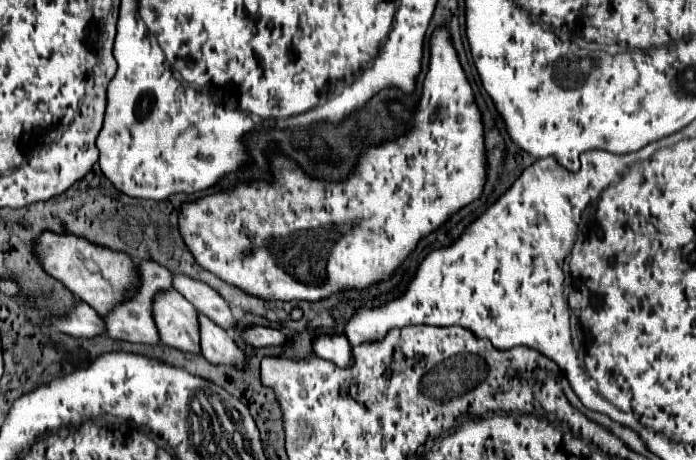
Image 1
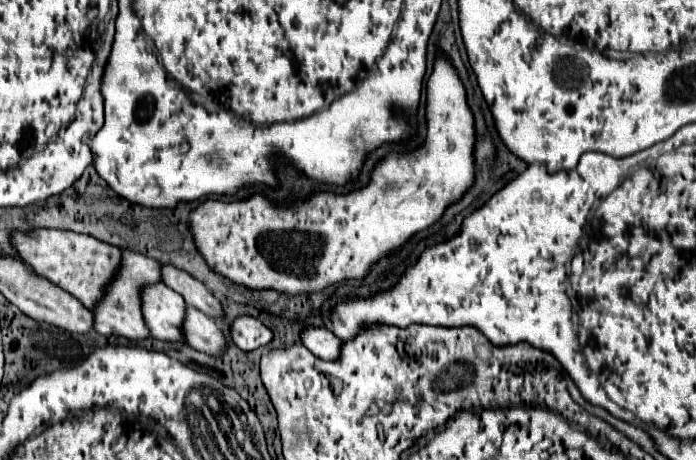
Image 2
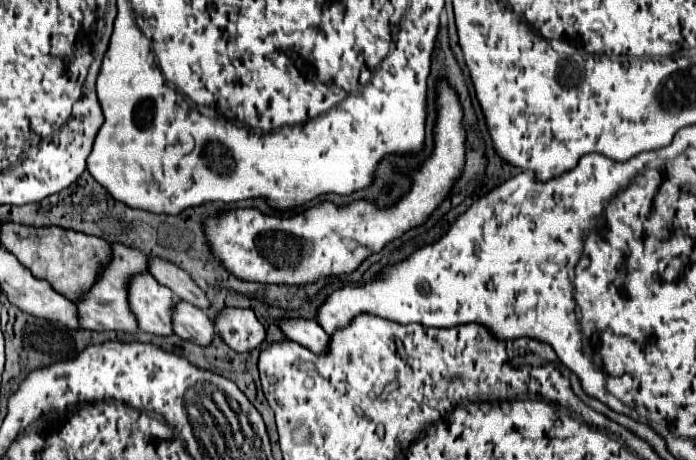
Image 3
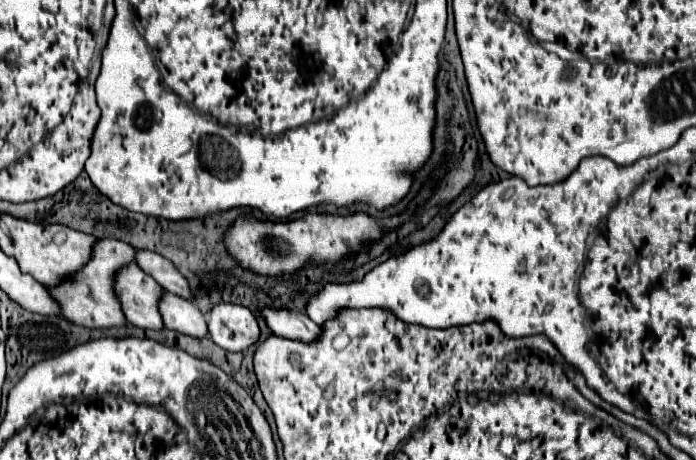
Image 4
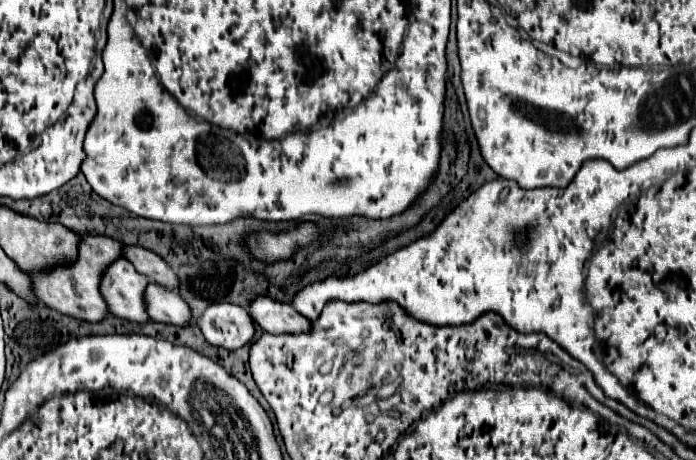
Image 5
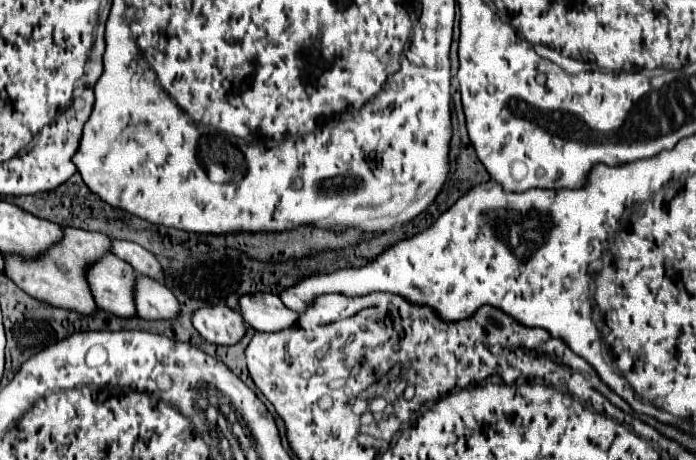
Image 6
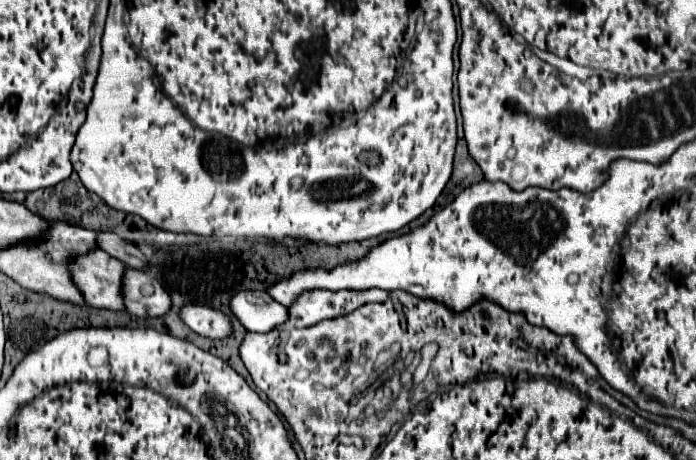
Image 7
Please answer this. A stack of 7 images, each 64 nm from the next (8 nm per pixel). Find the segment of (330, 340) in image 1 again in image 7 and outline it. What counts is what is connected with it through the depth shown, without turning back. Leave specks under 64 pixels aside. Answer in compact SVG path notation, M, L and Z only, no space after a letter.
M258 290L234 294L230 310L248 332L270 332L288 318L286 306L274 302L266 292Z

